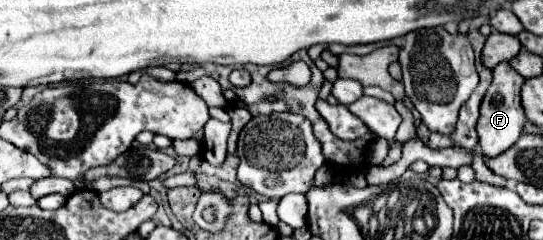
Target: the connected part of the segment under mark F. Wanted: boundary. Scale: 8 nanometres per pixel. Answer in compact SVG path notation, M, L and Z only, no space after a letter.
M501 62L493 68L493 82L481 102L479 120L477 120L479 146L487 158L495 158L495 156L503 154L505 150L509 150L519 140L519 136L523 132L523 126L527 122L525 112L521 108L521 98L519 98L523 80L525 78L521 74L515 74L515 70L511 70L509 62Z

